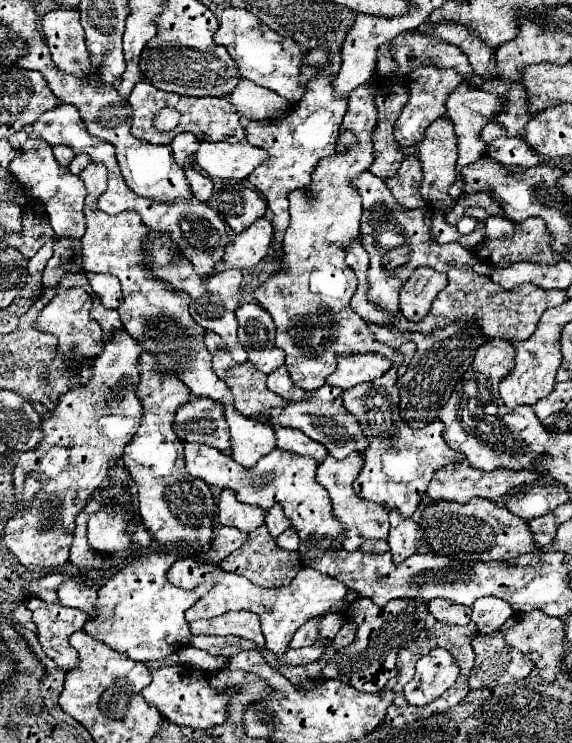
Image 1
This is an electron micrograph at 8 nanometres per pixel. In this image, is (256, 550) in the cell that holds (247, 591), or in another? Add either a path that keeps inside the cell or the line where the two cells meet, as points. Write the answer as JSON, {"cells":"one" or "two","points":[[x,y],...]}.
{"cells":"two","points":[[220,565],[223,572],[232,572],[233,574],[244,576],[251,579],[253,584],[268,589],[288,586],[291,580],[299,573],[299,570]]}

